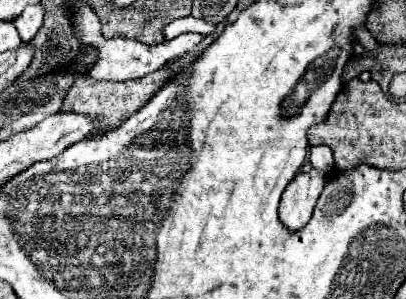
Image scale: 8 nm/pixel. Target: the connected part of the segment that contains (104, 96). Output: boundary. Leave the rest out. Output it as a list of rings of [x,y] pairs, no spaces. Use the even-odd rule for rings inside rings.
[[[167,69],[167,71],[155,71],[149,73],[141,79],[131,79],[131,81],[95,81],[89,75],[83,75],[75,81],[75,85],[69,89],[61,111],[75,111],[75,113],[89,113],[89,115],[97,115],[101,117],[101,125],[97,127],[97,131],[105,131],[111,127],[119,127],[131,113],[135,113],[139,107],[143,107],[151,95],[155,91],[159,91],[159,87],[179,69]]]

